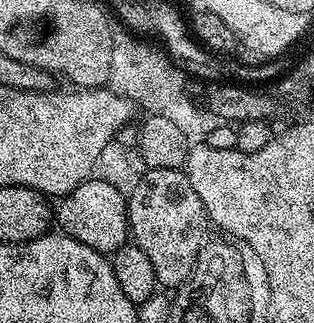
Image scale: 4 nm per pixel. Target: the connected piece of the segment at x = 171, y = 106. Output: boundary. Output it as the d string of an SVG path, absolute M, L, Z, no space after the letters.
M132 38L128 44L128 52L113 48L110 52L107 87L142 108L148 108L149 113L169 119L184 134L189 145L199 146L205 143L211 131L230 122L209 111L205 105L198 106L194 103L188 96L188 78L180 70L182 68L163 49L151 44L153 43L148 40Z

